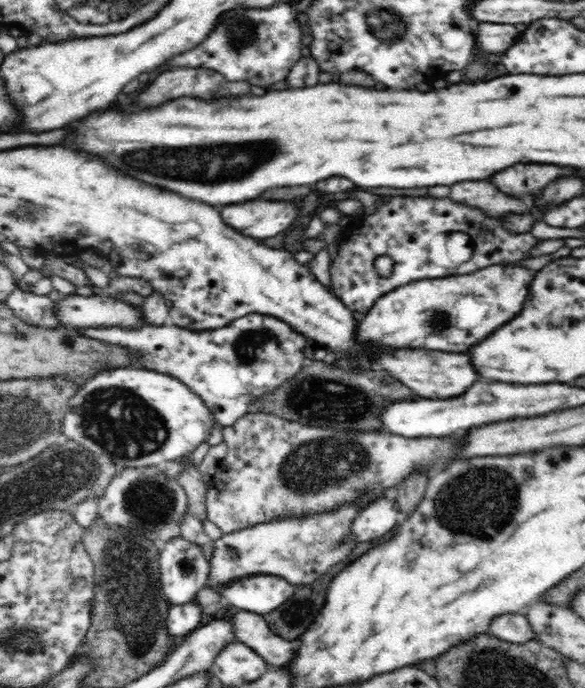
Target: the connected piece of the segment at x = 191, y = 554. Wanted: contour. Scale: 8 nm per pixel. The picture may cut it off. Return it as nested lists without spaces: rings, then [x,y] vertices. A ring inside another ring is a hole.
[[[180,536],[161,543],[160,549],[160,585],[166,601],[171,605],[181,605],[194,600],[211,572],[211,564],[206,560],[202,547]]]

